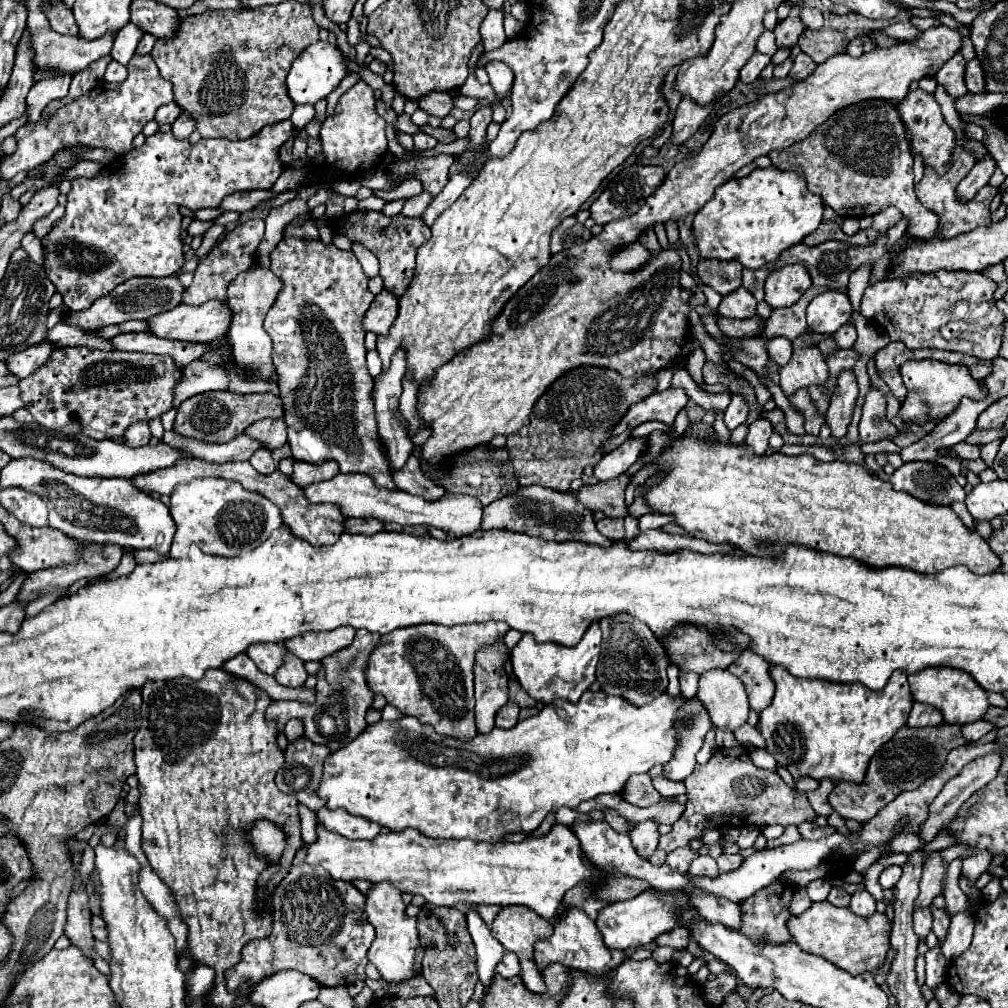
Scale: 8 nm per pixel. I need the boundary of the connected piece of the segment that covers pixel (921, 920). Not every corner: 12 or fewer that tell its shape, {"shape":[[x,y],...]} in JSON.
{"shape":[[914,910],[914,932],[922,940],[932,930],[932,910]]}

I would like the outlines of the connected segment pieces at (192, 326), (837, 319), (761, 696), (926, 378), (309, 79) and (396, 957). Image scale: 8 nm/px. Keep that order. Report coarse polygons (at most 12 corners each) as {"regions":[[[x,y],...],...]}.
{"regions":[[[222,302],[178,304],[152,316],[148,332],[178,342],[212,342],[228,332]],[[838,290],[808,306],[808,328],[832,334],[850,320],[852,306]],[[744,650],[728,670],[744,682],[752,710],[774,696],[770,664]],[[938,360],[900,366],[908,390],[898,416],[940,422],[964,396],[988,398],[968,366]],[[330,42],[308,46],[286,76],[294,104],[316,104],[346,76]],[[376,884],[366,914],[368,960],[384,980],[416,976],[416,918],[398,888]]]}

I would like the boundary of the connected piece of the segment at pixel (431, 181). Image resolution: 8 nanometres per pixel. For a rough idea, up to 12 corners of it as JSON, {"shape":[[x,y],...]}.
{"shape":[[454,156],[396,160],[388,174],[412,172],[436,196],[446,186]]}

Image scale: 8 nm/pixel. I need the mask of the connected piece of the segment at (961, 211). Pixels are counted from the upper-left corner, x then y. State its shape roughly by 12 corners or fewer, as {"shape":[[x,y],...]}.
{"shape":[[956,140],[946,174],[924,170],[916,196],[938,216],[938,240],[990,224],[996,188],[984,186],[972,200],[956,194],[976,162]]}

